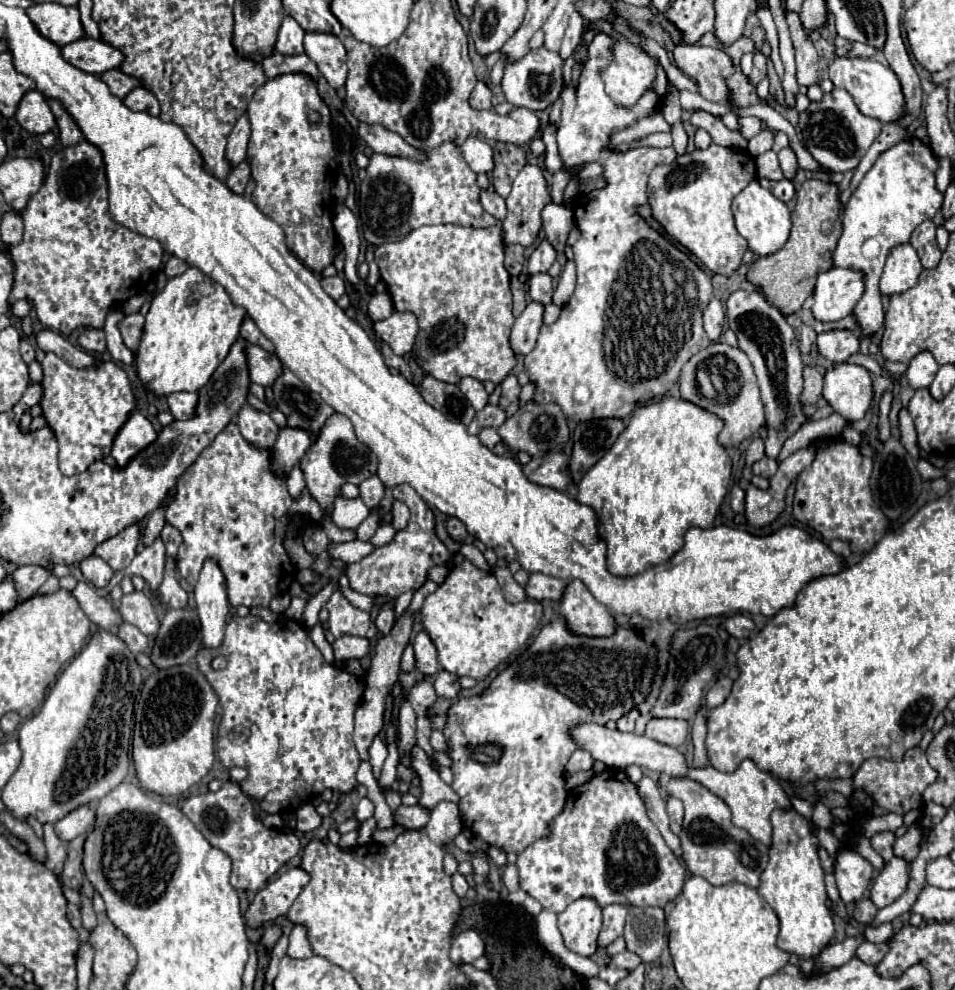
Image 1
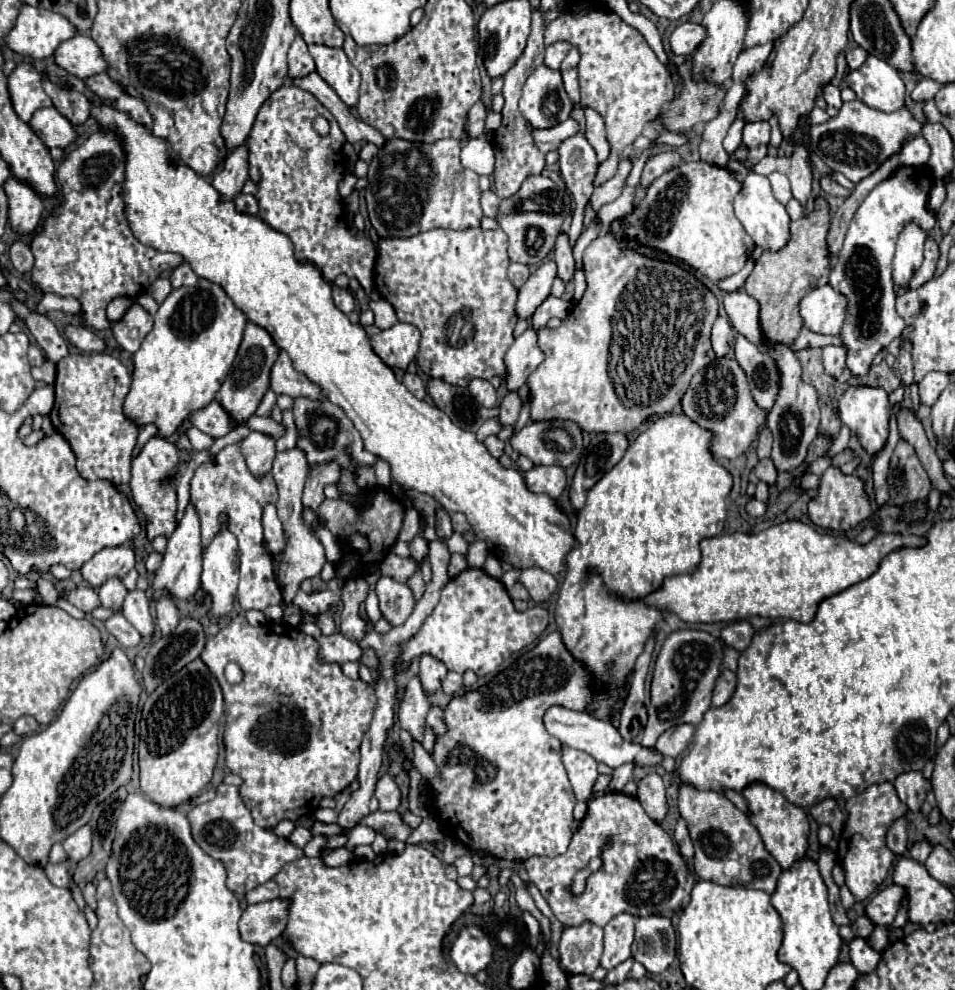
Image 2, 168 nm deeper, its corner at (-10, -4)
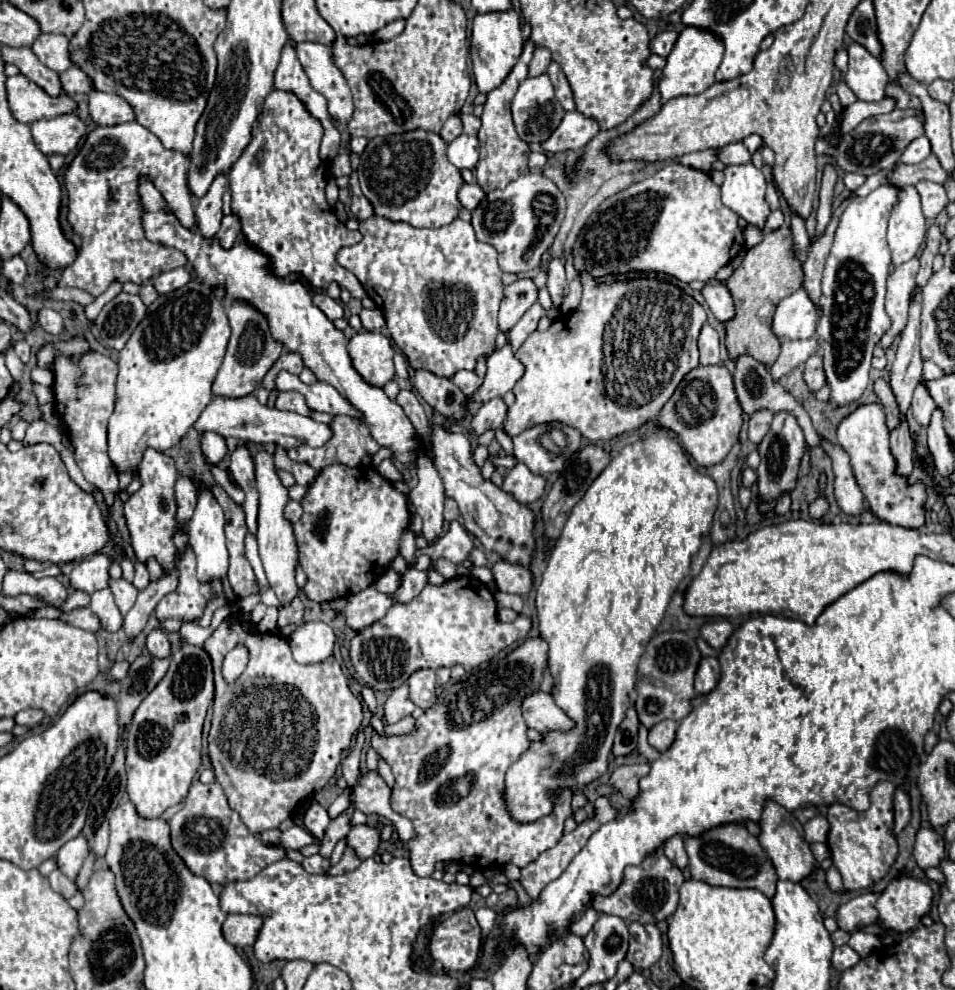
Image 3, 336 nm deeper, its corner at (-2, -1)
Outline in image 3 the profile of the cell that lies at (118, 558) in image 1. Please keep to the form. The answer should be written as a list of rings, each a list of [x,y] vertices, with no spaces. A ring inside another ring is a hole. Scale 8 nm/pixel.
[[[93,554],[79,562],[73,572],[71,572],[71,586],[75,590],[83,590],[87,594],[107,588],[109,586],[109,566],[111,566],[111,556],[107,554]]]

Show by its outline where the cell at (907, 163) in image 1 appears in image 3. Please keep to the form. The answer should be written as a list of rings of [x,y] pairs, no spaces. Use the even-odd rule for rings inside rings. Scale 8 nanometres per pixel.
[[[883,184],[865,198],[855,196],[841,214],[833,248],[825,262],[823,296],[819,300],[823,316],[817,334],[823,348],[825,376],[831,386],[831,402],[835,406],[845,406],[861,398],[871,370],[873,348],[891,326],[883,308],[885,284],[891,268],[885,232],[889,214],[897,204],[897,194],[897,186]]]

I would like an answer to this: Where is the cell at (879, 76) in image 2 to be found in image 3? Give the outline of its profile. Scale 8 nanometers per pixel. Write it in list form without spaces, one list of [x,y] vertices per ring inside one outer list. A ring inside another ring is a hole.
[[[861,44],[849,46],[849,70],[845,74],[847,86],[855,92],[859,100],[879,102],[885,98],[885,88],[889,86],[889,76],[883,64],[871,56]]]

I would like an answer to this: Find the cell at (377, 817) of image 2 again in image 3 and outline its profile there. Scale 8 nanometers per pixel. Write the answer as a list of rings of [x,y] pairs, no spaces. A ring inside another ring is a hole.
[[[357,824],[347,834],[347,840],[349,840],[349,846],[355,848],[355,852],[361,860],[369,858],[381,846],[381,828],[375,828],[369,824]]]

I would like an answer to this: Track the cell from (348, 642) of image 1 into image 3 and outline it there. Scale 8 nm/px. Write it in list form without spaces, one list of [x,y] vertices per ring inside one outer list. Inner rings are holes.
[[[303,622],[289,636],[293,658],[299,664],[319,664],[333,654],[337,636],[331,626],[323,622]]]

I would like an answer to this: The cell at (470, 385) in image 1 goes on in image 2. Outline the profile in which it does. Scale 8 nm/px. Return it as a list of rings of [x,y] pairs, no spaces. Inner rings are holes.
[[[473,379],[469,381],[469,391],[475,397],[477,403],[485,405],[485,407],[495,407],[497,405],[497,393],[493,389],[493,385],[485,379]]]

